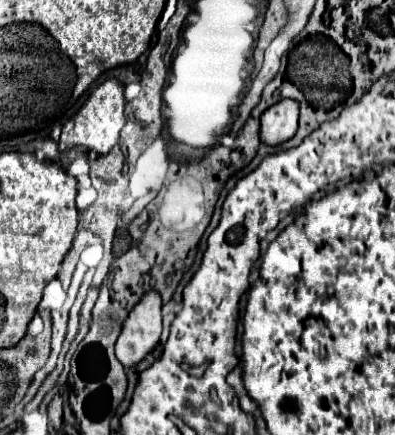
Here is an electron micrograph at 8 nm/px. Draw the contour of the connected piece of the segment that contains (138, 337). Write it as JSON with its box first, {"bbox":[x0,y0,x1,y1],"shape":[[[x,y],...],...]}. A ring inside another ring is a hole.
{"bbox":[116,292,162,368],"shape":[[[148,292],[134,306],[116,342],[116,358],[124,368],[132,368],[158,344],[162,332],[162,300],[158,292]]]}

